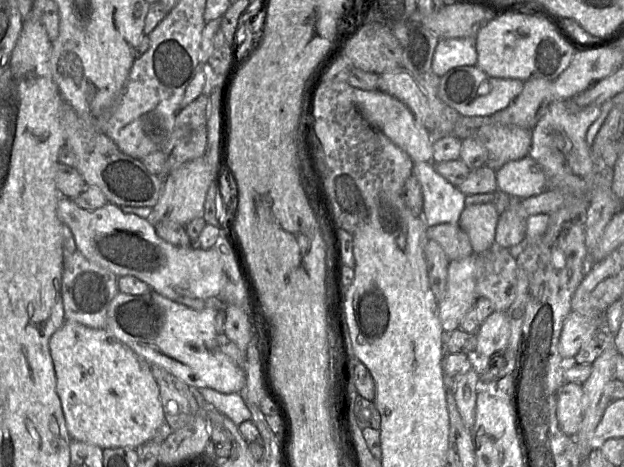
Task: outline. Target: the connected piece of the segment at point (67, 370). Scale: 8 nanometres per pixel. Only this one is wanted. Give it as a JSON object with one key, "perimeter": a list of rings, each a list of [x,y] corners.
{"perimeter":[[[66,320],[51,336],[49,349],[56,375],[56,392],[73,440],[96,445],[102,450],[117,447],[135,449],[152,439],[165,425],[159,386],[152,374],[151,364],[117,340],[106,328],[92,328]]]}

